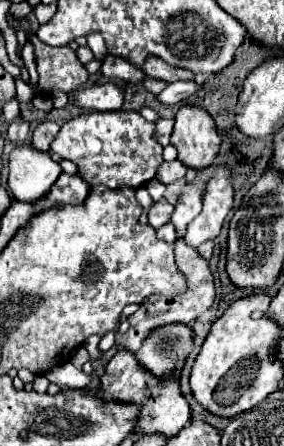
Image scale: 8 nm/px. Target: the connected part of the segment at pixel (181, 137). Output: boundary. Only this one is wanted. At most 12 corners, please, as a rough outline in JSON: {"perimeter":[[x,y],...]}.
{"perimeter":[[182,105],[170,143],[186,167],[208,167],[220,149],[212,115]]}

